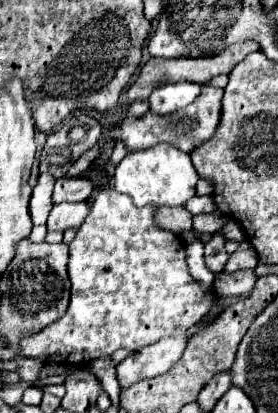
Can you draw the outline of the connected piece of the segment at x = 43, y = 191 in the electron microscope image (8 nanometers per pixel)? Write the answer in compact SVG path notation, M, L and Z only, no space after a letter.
M41 174L37 186L33 188L33 196L29 202L29 212L33 218L33 224L45 224L47 216L53 208L53 200L51 200L51 192L53 192L53 176L51 174Z

